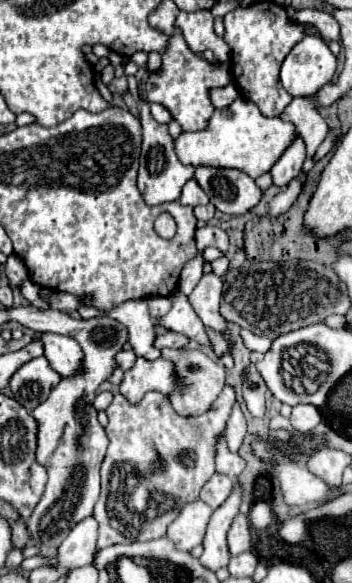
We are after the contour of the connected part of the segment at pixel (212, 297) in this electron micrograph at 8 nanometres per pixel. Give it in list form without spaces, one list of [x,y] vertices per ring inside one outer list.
[[[208,273],[200,279],[200,283],[194,287],[194,291],[188,295],[188,301],[200,321],[220,333],[230,345],[230,331],[228,331],[228,321],[220,315],[220,299],[222,299],[222,279],[214,273]]]

